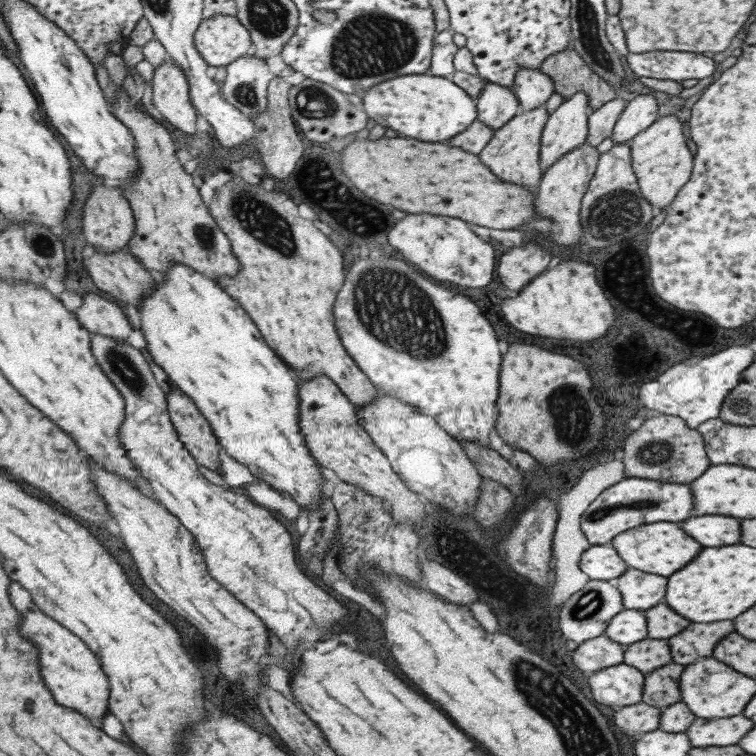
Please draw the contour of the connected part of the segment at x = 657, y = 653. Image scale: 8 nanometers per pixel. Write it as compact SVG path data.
M645 637L636 643L626 645L624 646L622 663L647 674L663 664L671 663L667 644L668 642L665 640Z

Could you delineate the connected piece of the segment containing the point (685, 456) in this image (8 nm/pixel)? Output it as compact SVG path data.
M654 414L646 418L625 440L623 458L621 458L624 464L623 474L625 477L638 479L649 479L651 476L651 480L657 480L661 484L665 482L685 484L695 480L710 465L700 435L696 429L689 428L683 419L677 416Z

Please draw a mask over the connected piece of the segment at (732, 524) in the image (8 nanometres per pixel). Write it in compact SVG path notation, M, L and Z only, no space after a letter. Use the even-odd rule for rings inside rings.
M691 516L681 522L681 530L707 548L739 542L737 520L729 516Z

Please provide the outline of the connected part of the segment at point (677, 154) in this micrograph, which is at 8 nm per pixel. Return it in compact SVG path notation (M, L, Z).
M673 113L659 117L645 130L629 139L627 145L629 145L633 173L637 177L641 195L645 197L647 202L651 203L651 206L667 209L673 197L689 180L692 171L693 157L685 143L681 122Z

